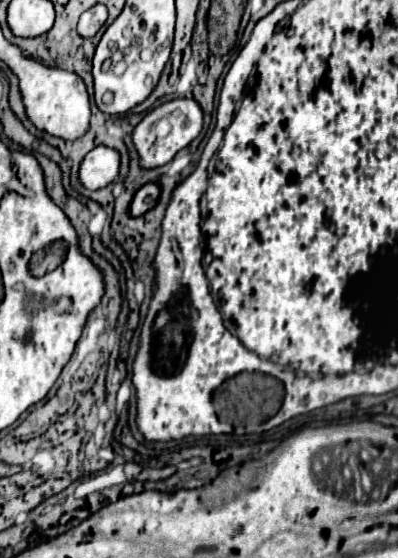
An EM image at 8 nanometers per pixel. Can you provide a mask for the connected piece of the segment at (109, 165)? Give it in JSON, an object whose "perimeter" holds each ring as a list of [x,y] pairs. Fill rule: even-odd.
{"perimeter":[[[94,147],[80,163],[78,179],[86,189],[102,189],[118,175],[120,155],[110,147]]]}

